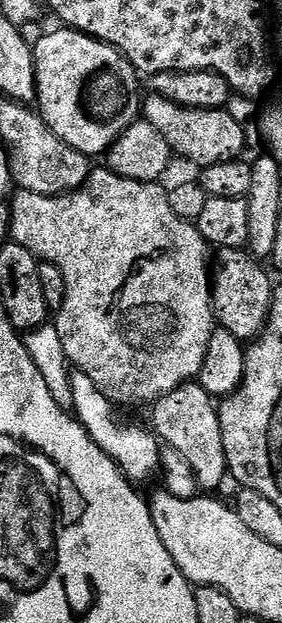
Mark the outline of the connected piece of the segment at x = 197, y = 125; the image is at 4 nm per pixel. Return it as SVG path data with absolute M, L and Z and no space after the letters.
M146 94L143 99L143 119L144 122L155 125L159 133L163 136L163 141L167 141L170 152L174 156L182 155L189 163L194 163L197 169L213 166L216 163L223 163L229 160L236 160L241 155L240 151L245 147L245 131L241 128L241 123L233 115L228 115L228 110L218 109L195 109L194 107L184 107L175 101L167 101L167 97L162 95Z

